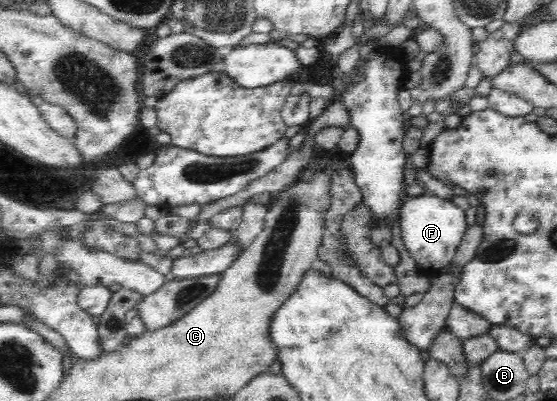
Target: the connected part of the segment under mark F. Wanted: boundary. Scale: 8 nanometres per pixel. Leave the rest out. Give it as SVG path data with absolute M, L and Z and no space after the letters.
M426 192L408 197L399 211L401 239L415 262L426 269L443 269L448 266L468 229L465 211L453 201L441 199Z

